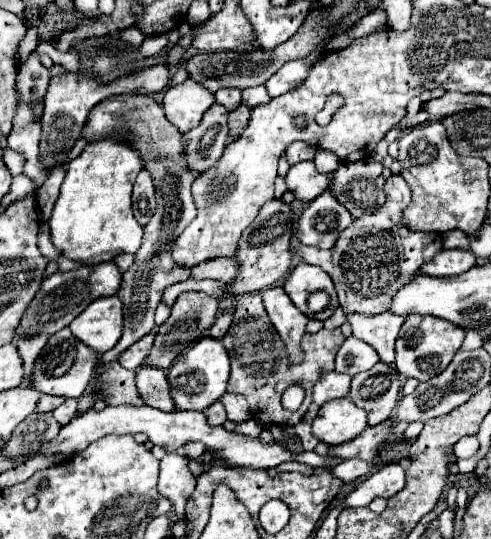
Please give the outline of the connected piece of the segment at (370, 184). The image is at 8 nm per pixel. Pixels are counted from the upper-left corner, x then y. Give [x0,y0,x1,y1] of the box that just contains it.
[332,159,386,219]

